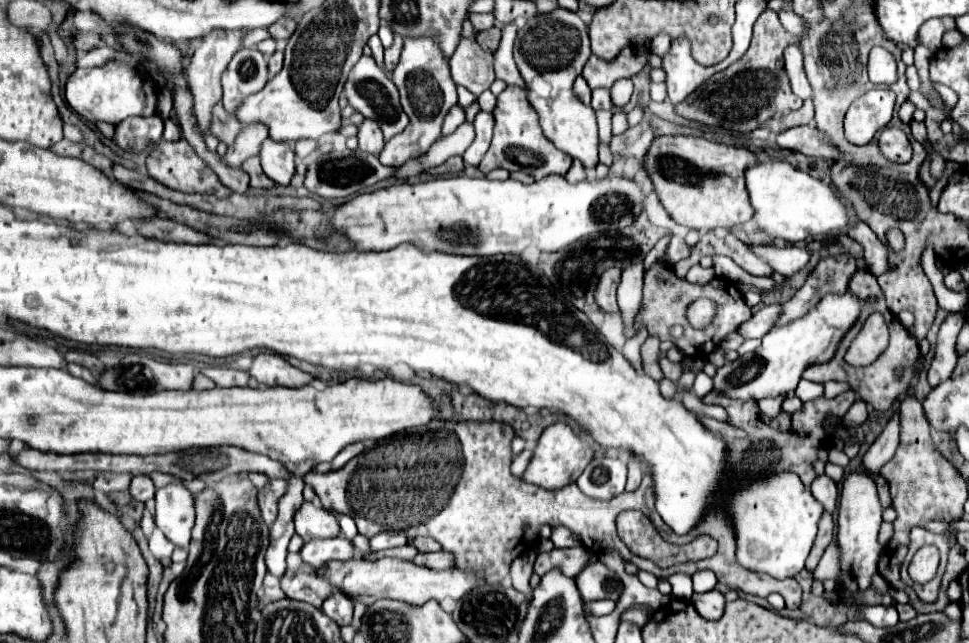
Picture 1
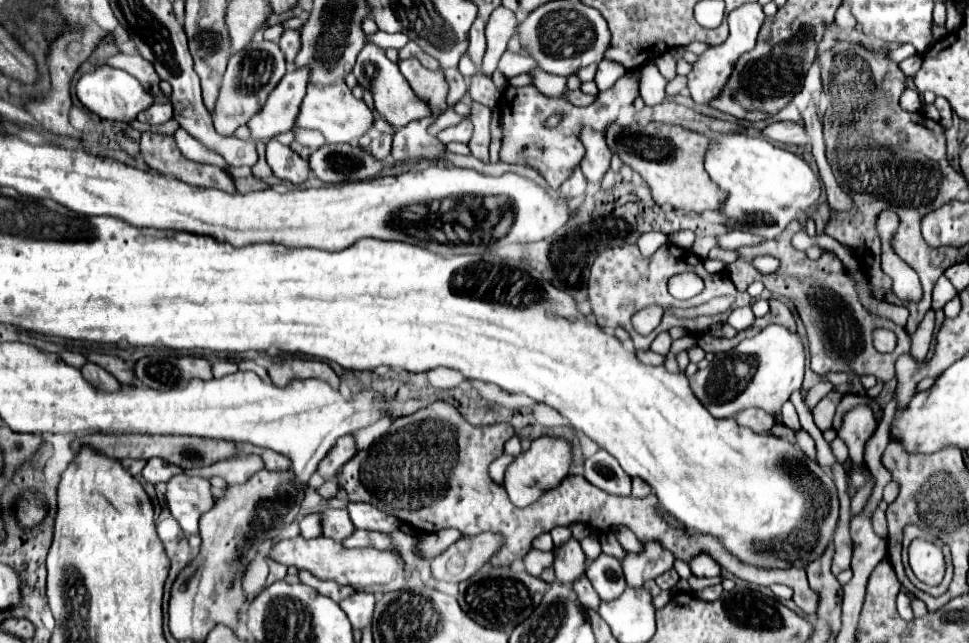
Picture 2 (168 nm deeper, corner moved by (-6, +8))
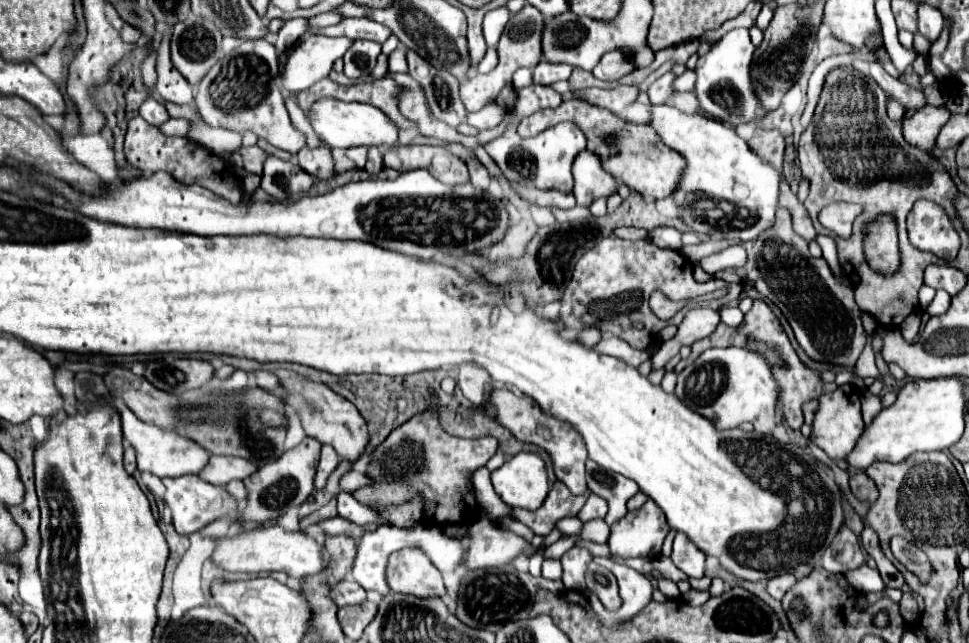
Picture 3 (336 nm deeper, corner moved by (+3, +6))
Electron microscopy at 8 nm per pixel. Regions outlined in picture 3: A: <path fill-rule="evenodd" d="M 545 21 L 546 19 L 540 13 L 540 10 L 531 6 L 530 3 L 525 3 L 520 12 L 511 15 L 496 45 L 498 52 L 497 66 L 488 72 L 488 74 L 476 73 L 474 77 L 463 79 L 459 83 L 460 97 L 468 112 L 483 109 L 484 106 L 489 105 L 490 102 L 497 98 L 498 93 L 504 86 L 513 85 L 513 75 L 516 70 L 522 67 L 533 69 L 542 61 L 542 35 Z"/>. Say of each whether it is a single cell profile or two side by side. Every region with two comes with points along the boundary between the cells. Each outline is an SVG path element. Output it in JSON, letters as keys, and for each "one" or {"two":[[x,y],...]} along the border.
{"A":"one"}

